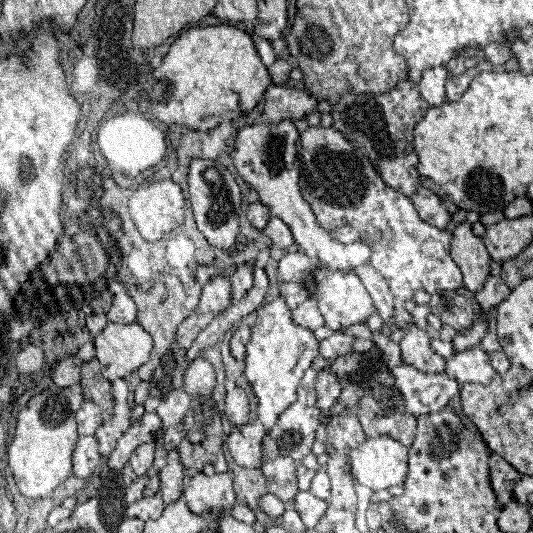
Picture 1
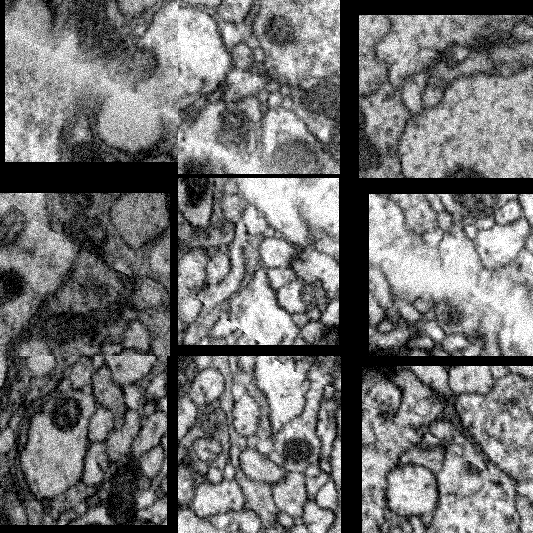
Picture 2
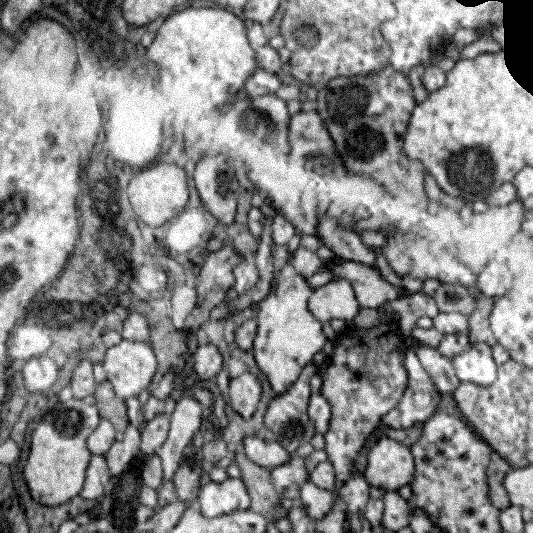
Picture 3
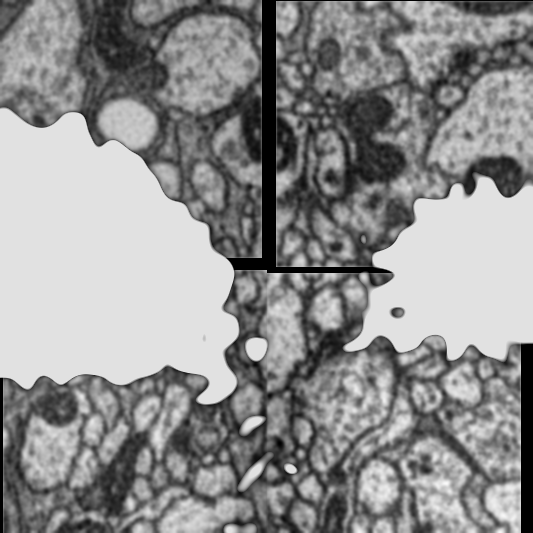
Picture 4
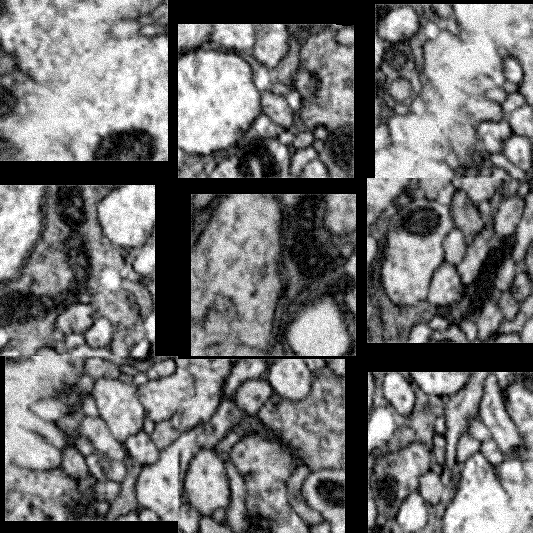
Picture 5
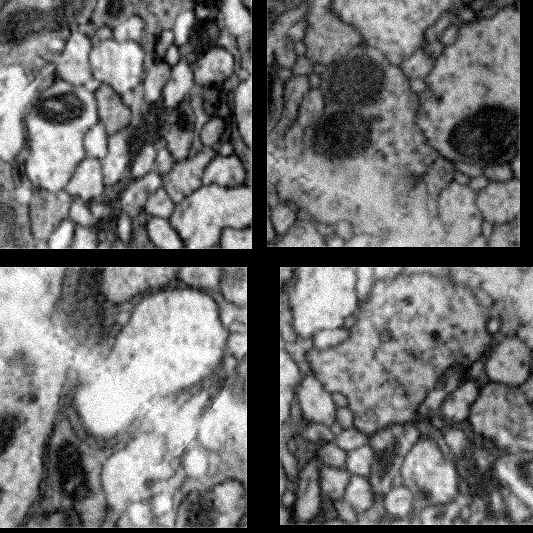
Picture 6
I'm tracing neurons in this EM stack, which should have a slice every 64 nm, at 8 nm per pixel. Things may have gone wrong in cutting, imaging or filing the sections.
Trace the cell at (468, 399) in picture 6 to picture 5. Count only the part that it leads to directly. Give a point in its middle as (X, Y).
(252, 396)

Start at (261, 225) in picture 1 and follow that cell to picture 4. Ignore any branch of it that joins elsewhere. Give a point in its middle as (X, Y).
(248, 225)

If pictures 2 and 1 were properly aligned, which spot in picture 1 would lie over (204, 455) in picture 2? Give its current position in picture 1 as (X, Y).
(197, 444)

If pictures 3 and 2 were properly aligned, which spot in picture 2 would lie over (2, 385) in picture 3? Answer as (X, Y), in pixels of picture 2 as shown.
(1, 374)

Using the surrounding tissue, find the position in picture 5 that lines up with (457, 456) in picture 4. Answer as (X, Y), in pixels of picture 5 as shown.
(285, 446)

